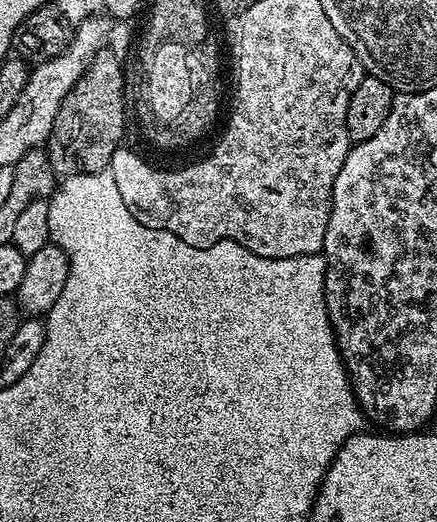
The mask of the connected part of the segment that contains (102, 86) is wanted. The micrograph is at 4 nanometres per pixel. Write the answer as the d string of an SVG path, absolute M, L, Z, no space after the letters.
M110 49L98 51L85 73L69 89L61 109L53 121L45 154L56 176L84 175L110 168L115 150L124 142L123 126L127 123L127 107L123 104L123 67Z

